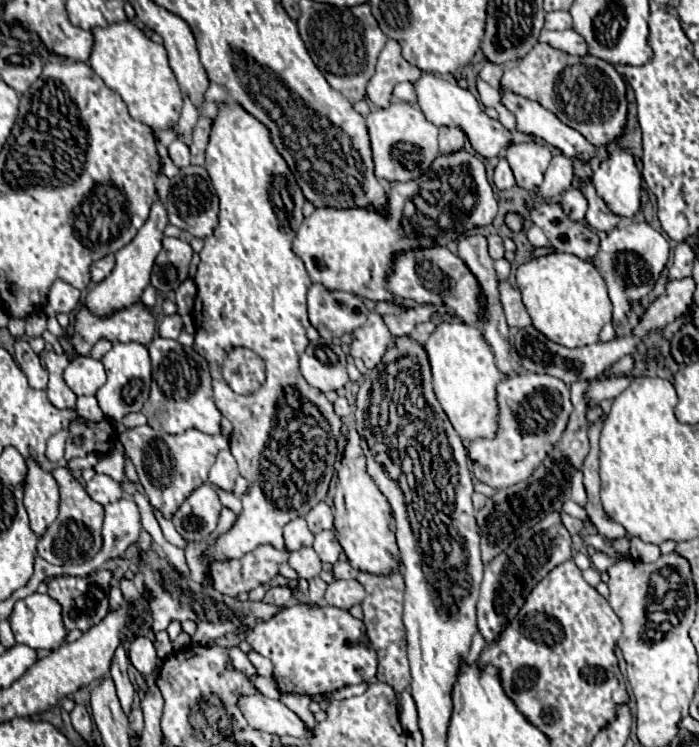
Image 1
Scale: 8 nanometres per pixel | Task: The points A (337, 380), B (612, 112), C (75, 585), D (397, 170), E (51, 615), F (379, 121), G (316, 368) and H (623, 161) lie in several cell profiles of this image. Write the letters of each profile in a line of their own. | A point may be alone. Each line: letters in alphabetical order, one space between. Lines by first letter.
A G
B
C
D F
E
H

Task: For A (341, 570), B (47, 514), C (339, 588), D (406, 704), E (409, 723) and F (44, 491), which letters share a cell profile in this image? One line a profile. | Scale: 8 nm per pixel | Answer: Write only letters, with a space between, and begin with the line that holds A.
A
B F
C
D E

